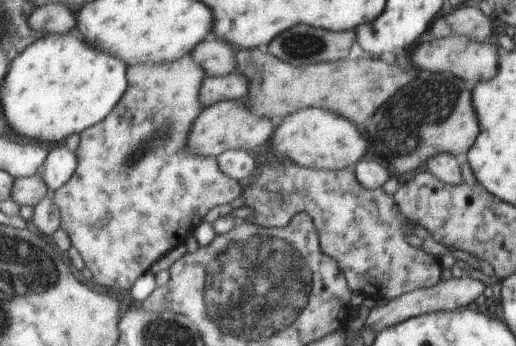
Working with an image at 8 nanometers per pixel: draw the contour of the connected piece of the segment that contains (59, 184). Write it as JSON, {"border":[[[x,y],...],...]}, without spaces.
{"border":[[[64,144],[50,147],[42,169],[39,172],[43,183],[51,192],[61,190],[73,177],[78,167],[78,155],[69,151]]]}

